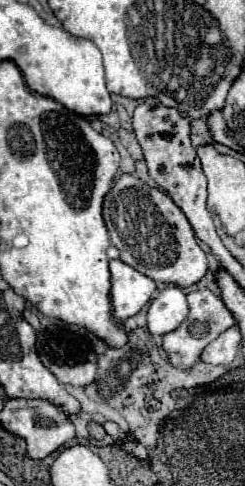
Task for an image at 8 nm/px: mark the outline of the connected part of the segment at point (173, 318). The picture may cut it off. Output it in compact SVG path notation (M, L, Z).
M178 286L164 288L148 308L148 330L152 336L164 336L178 328L188 316L186 292Z

